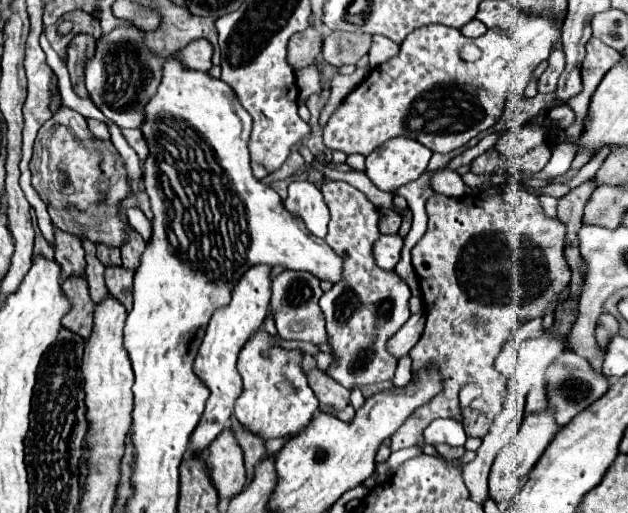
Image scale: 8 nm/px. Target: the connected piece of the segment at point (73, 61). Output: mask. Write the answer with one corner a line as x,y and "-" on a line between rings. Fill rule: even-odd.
84,32
74,34
72,42
68,44
68,64
66,66
70,72
72,88
80,98
90,98
90,94
86,94
84,68
86,68
86,62
94,56
94,50
96,50
96,38

